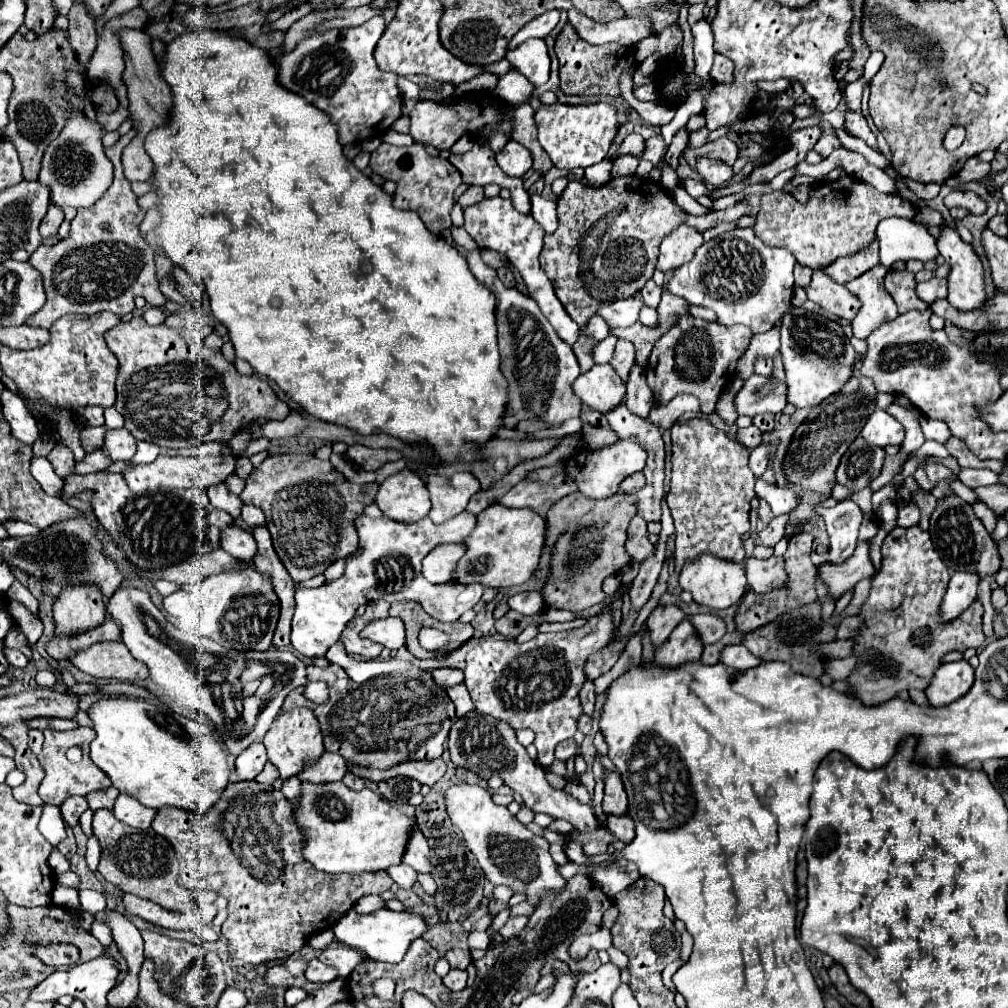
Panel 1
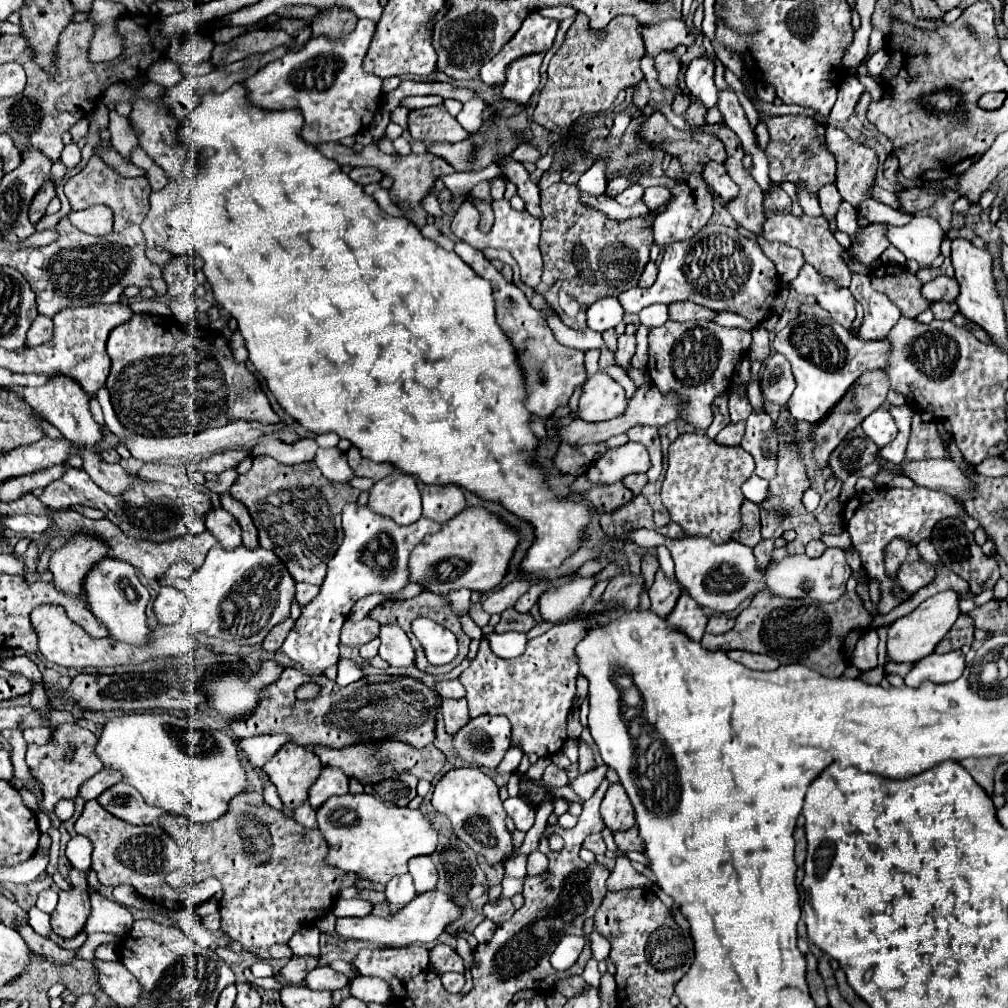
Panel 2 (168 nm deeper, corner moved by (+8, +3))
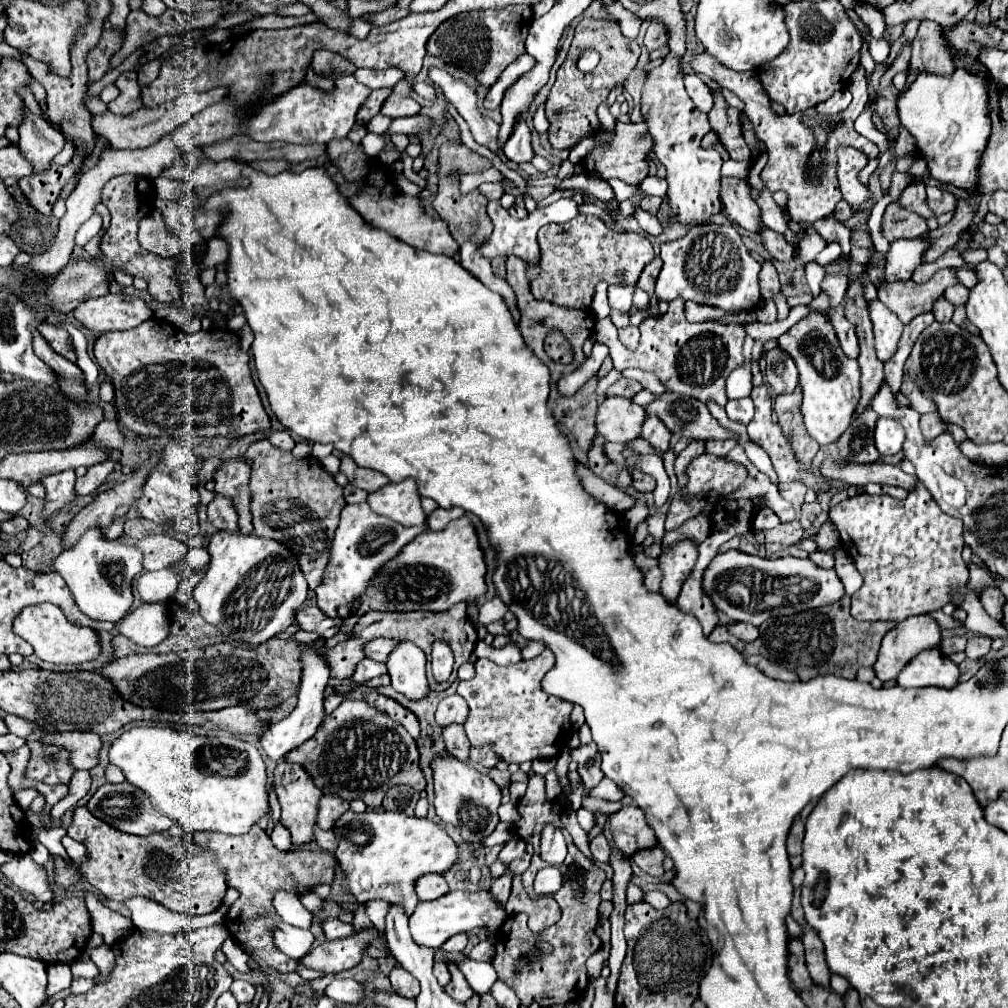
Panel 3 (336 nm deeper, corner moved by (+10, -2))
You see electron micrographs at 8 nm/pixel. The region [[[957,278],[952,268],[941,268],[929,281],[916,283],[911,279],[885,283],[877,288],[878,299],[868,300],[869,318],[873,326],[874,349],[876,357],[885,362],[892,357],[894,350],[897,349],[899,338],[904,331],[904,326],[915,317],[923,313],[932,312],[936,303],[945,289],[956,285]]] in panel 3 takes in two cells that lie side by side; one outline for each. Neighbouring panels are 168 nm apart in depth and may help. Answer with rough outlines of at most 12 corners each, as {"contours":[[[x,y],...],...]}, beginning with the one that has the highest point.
{"contours":[[[952,268],[929,281],[885,283],[877,297],[907,325],[956,285]],[[880,299],[868,300],[876,357],[897,349],[903,323]]]}

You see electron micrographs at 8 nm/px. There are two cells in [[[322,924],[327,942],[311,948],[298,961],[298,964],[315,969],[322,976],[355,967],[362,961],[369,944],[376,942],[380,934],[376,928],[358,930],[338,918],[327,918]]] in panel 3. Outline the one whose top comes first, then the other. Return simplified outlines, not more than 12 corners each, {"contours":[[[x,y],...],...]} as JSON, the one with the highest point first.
{"contours":[[[327,918],[322,929],[328,940],[351,937],[358,930],[338,918]],[[376,928],[311,948],[298,961],[326,976],[355,967]]]}

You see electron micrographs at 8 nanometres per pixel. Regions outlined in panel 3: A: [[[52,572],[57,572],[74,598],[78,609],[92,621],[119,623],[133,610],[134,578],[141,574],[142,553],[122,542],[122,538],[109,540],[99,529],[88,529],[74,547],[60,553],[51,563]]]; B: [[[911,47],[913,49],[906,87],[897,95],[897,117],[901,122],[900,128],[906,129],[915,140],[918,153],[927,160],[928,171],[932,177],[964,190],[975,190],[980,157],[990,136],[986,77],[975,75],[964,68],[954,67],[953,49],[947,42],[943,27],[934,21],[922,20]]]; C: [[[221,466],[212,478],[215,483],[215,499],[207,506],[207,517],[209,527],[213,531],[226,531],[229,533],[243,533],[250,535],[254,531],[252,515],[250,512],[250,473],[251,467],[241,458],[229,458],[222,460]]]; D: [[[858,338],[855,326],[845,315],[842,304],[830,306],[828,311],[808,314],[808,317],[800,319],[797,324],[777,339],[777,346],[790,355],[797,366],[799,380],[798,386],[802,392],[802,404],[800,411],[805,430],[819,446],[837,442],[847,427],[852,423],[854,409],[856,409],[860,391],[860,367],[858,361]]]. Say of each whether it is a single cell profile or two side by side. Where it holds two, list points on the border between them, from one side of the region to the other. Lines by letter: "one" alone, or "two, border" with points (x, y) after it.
A: one
B: two, border (956, 70), (947, 74), (927, 69), (917, 70), (914, 73), (913, 80), (906, 87)
C: two, border (216, 494), (225, 496), (231, 502), (237, 516), (240, 531)
D: two, border (825, 313), (829, 324), (835, 332), (840, 348), (855, 360)

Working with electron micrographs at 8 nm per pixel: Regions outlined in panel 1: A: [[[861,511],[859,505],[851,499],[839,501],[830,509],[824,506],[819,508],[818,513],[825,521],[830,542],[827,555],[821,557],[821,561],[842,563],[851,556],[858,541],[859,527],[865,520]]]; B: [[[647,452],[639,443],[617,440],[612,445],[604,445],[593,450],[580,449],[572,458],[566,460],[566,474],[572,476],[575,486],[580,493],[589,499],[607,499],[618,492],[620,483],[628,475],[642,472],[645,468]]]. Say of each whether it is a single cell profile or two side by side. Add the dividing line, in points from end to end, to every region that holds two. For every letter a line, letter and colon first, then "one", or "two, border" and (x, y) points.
A: one
B: one

